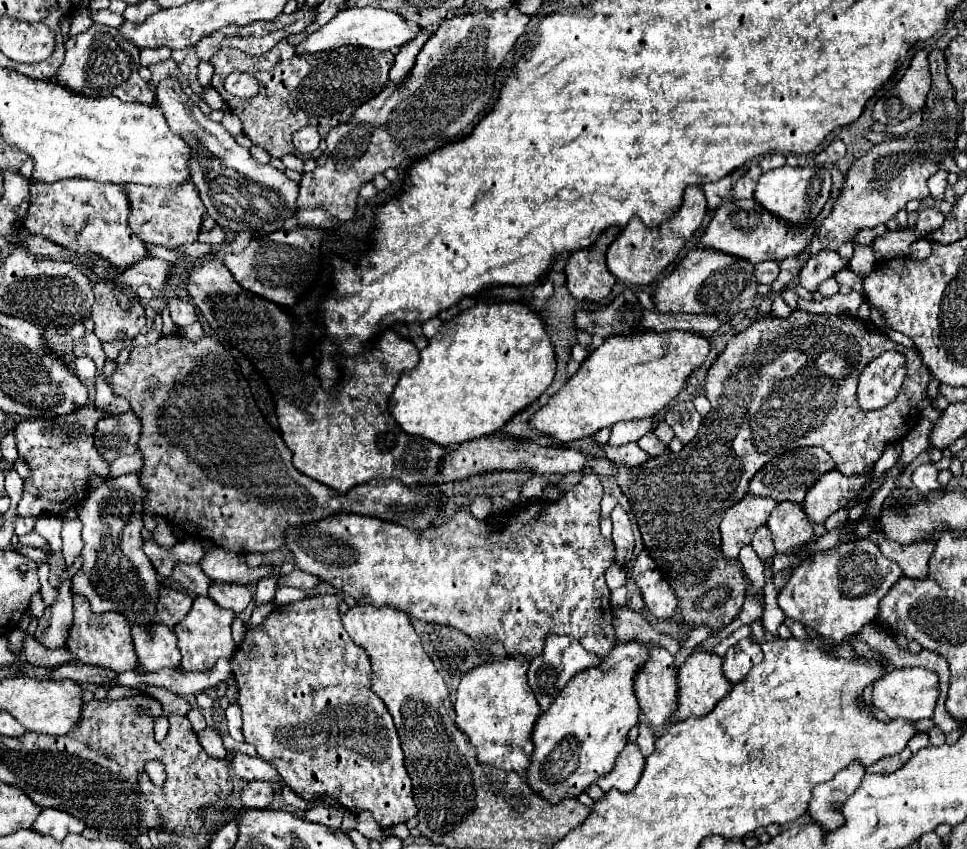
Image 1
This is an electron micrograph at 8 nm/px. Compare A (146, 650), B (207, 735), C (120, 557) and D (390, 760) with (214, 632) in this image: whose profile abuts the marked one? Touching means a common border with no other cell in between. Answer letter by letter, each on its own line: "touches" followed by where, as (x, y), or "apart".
A: touches (177, 647)
B: apart
C: apart
D: touches (234, 651)

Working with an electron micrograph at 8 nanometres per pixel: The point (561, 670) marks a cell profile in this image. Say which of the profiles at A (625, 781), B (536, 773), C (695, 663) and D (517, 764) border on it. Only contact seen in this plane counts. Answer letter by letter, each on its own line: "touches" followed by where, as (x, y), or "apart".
A: apart
B: touches (568, 681)
C: apart
D: touches (531, 689)

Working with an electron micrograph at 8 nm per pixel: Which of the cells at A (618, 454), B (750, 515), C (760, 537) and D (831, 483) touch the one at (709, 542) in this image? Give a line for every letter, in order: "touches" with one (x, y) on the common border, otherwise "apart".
A: touches (629, 466)
B: touches (719, 529)
C: apart
D: touches (850, 475)

